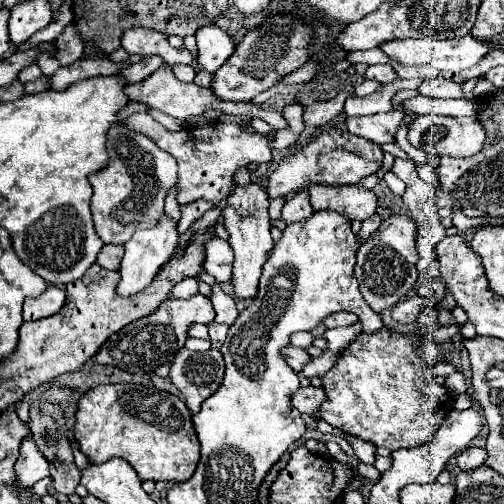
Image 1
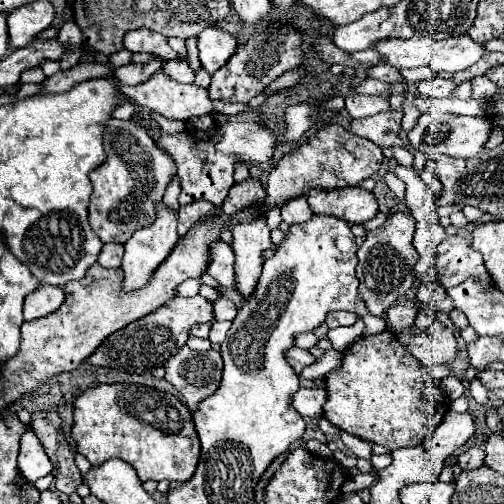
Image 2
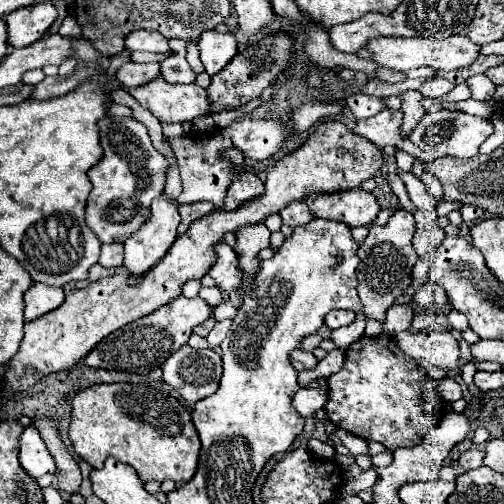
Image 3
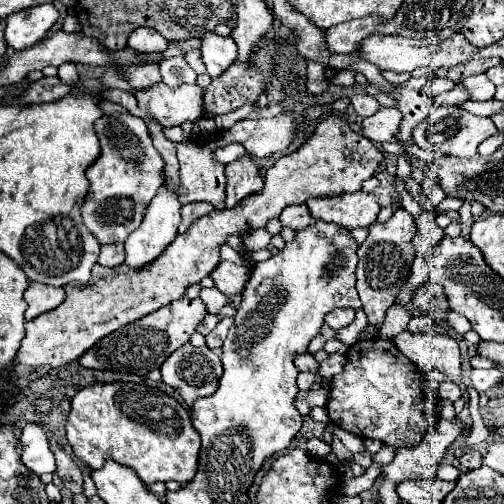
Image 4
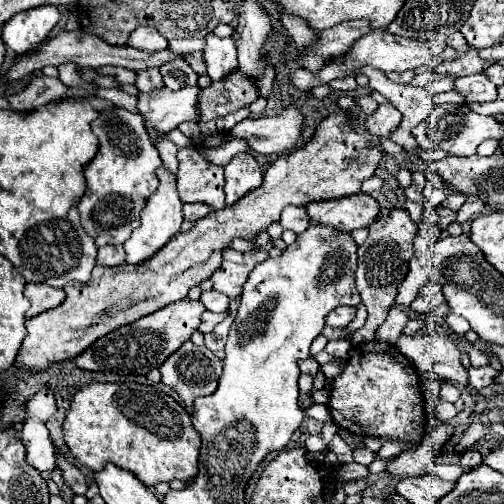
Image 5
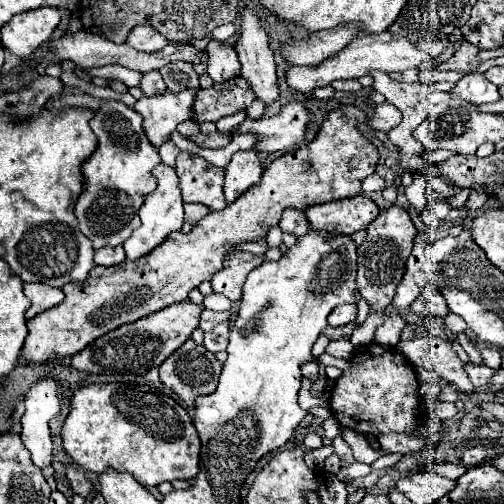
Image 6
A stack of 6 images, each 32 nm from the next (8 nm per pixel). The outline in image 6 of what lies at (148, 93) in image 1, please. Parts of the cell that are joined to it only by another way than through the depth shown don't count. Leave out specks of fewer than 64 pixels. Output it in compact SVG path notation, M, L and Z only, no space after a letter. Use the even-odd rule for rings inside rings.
M186 88L180 92L162 92L156 96L144 96L136 102L136 112L144 116L144 130L150 142L158 148L162 142L170 140L170 134L184 120L192 120L194 98L198 90Z

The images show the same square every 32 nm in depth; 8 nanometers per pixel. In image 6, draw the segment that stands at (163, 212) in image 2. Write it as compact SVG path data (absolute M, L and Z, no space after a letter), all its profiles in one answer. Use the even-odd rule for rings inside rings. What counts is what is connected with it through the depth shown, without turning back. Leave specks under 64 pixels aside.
M160 164L154 168L154 176L158 180L158 188L146 196L144 200L144 206L140 208L140 220L142 220L142 226L136 228L132 232L132 236L124 242L124 250L126 250L126 258L128 260L140 260L142 256L148 256L156 246L160 246L172 232L180 230L182 228L182 214L184 214L184 208L182 208L182 196L180 196L180 190L178 190L178 176L176 172L166 166L166 164Z

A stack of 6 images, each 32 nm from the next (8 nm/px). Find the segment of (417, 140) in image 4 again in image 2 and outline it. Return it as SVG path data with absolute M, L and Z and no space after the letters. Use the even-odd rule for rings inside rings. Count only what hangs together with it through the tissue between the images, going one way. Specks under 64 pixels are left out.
M422 114L412 128L412 136L408 132L408 140L412 138L412 146L424 152L428 158L438 156L454 156L454 158L470 158L476 156L490 136L488 120L474 116L454 116L454 114Z

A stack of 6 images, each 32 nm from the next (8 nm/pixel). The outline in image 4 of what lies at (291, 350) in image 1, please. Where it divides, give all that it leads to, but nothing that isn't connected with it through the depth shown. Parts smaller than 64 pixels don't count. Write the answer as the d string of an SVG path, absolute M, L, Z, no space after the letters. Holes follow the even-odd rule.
M310 352L296 354L294 356L294 364L296 364L298 370L308 370L308 372L316 372L316 368L318 368L318 362L314 360L314 356Z

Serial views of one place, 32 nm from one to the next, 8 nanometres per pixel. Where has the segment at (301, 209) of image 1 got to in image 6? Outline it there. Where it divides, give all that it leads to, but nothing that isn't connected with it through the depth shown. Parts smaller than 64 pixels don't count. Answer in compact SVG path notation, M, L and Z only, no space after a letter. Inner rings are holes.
M286 208L282 214L282 220L280 220L280 228L284 232L292 232L294 236L304 236L304 232L308 232L310 224L308 224L308 218L302 210Z

